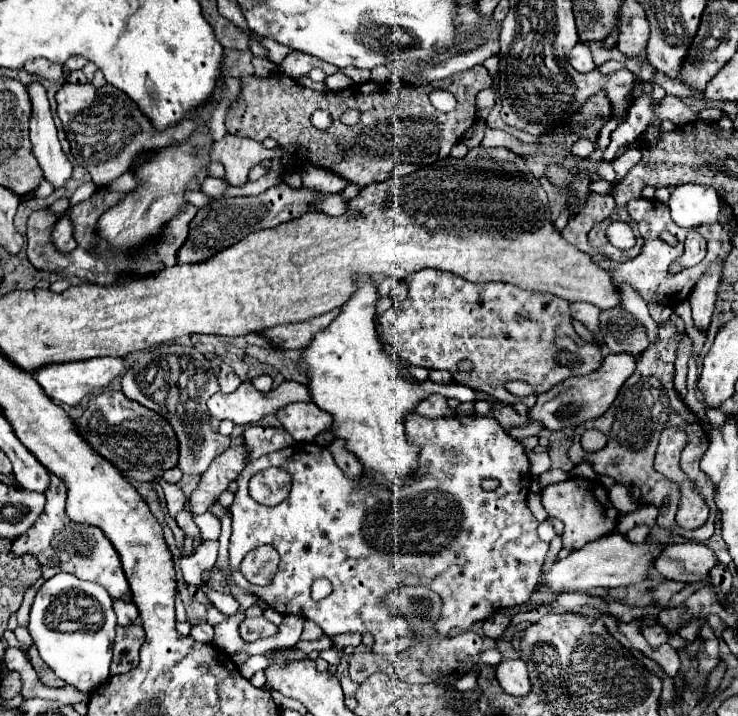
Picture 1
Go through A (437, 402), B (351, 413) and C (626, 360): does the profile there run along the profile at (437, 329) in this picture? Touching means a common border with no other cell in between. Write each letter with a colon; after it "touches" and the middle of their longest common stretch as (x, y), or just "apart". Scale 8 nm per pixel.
A: apart
B: touches (384, 346)
C: touches (565, 379)

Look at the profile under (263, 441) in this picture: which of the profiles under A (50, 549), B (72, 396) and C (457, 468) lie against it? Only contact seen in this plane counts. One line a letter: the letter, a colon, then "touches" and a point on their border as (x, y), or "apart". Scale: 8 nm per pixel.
A: apart
B: apart
C: touches (268, 454)

